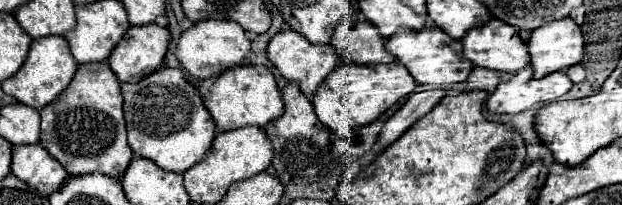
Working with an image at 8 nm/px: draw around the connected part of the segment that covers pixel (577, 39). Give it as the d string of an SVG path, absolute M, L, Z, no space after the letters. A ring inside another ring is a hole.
M571 17L551 21L535 29L527 45L533 77L545 77L549 73L569 69L571 65L581 63L585 51L583 33Z

